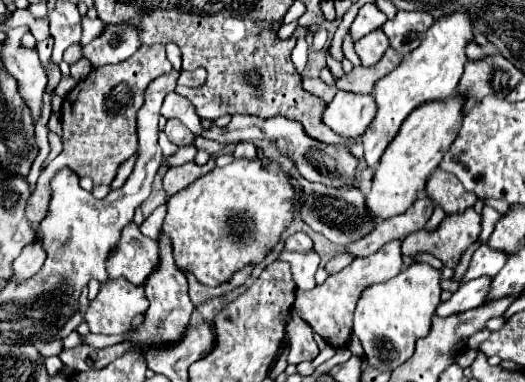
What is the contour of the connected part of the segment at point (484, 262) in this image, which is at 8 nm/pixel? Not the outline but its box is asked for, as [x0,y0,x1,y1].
[463,244,507,282]

